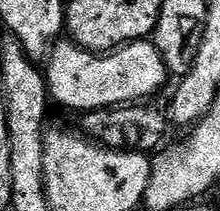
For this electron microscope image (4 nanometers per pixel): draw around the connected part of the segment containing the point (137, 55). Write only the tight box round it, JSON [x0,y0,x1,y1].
[46,40,169,112]

